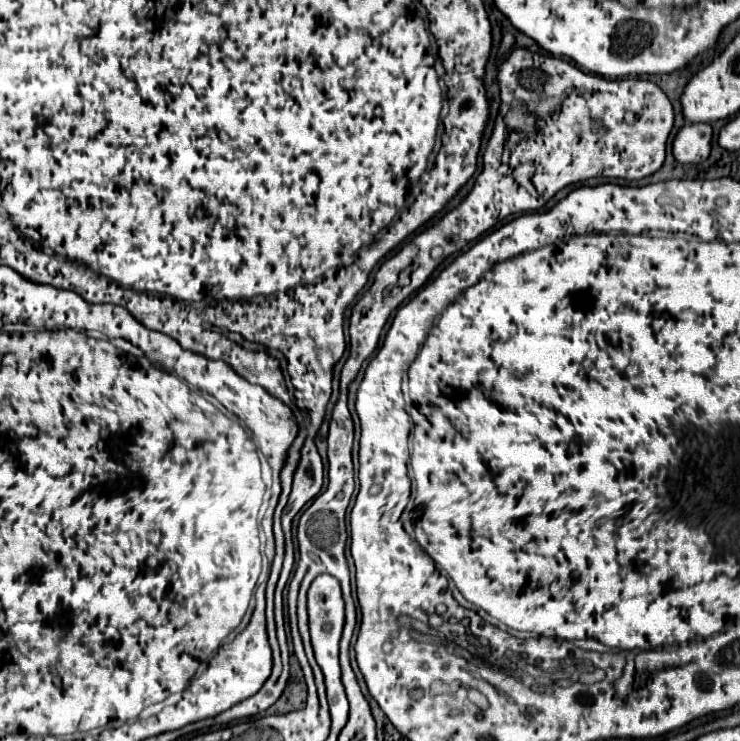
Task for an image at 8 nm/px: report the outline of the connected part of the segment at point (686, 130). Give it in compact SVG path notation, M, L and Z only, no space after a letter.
M687 123L673 141L673 157L679 163L701 163L711 153L711 123Z

